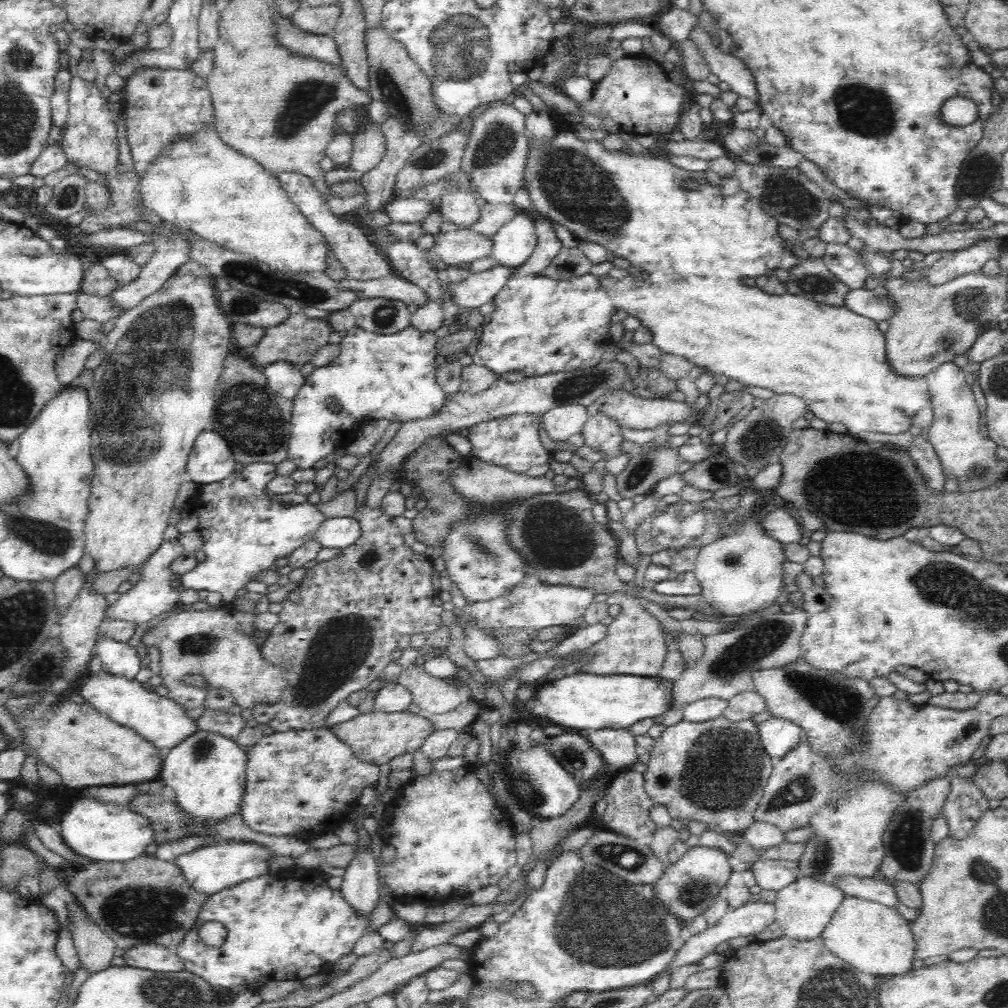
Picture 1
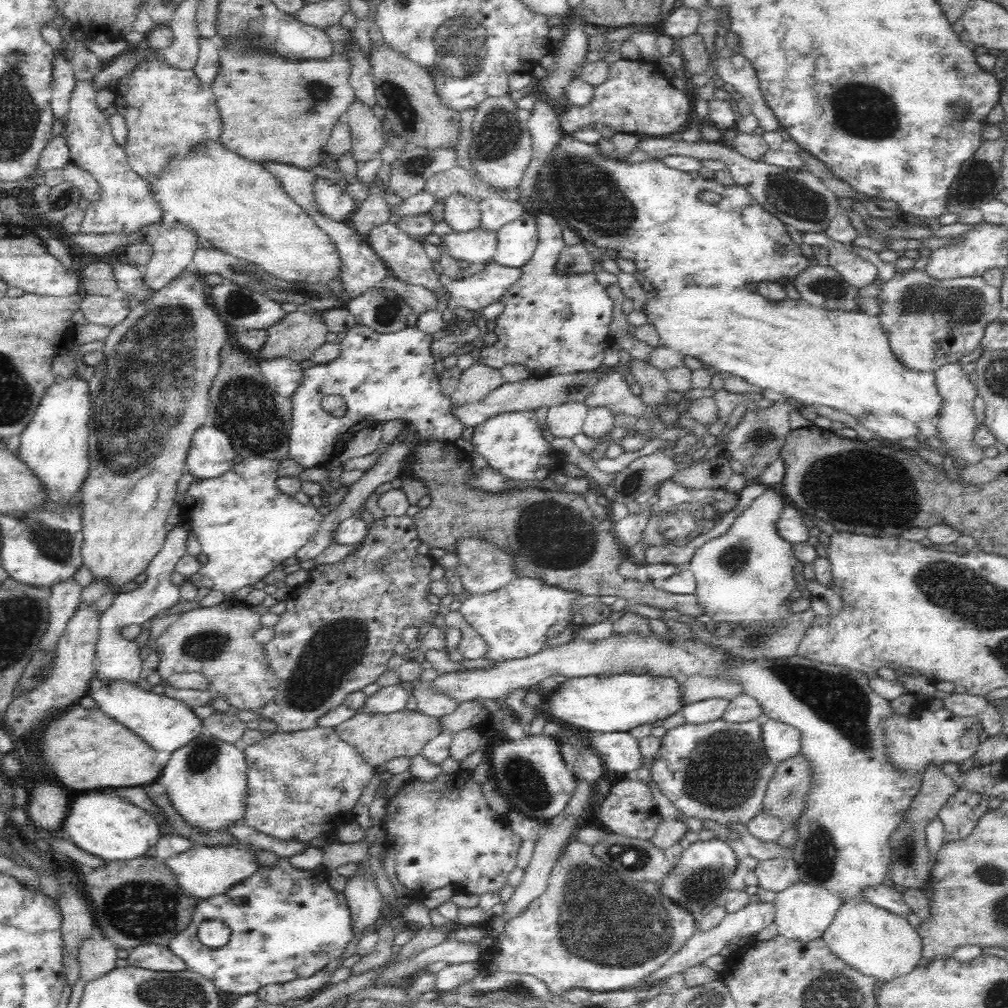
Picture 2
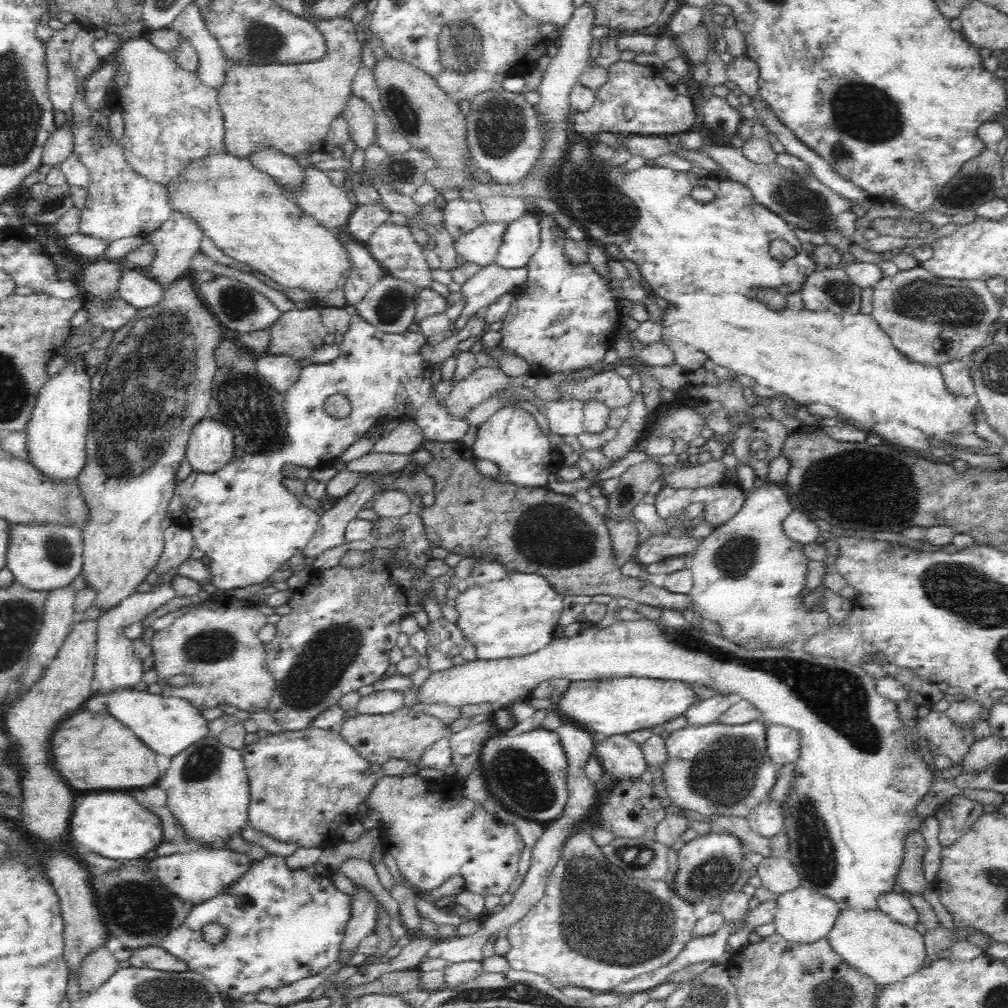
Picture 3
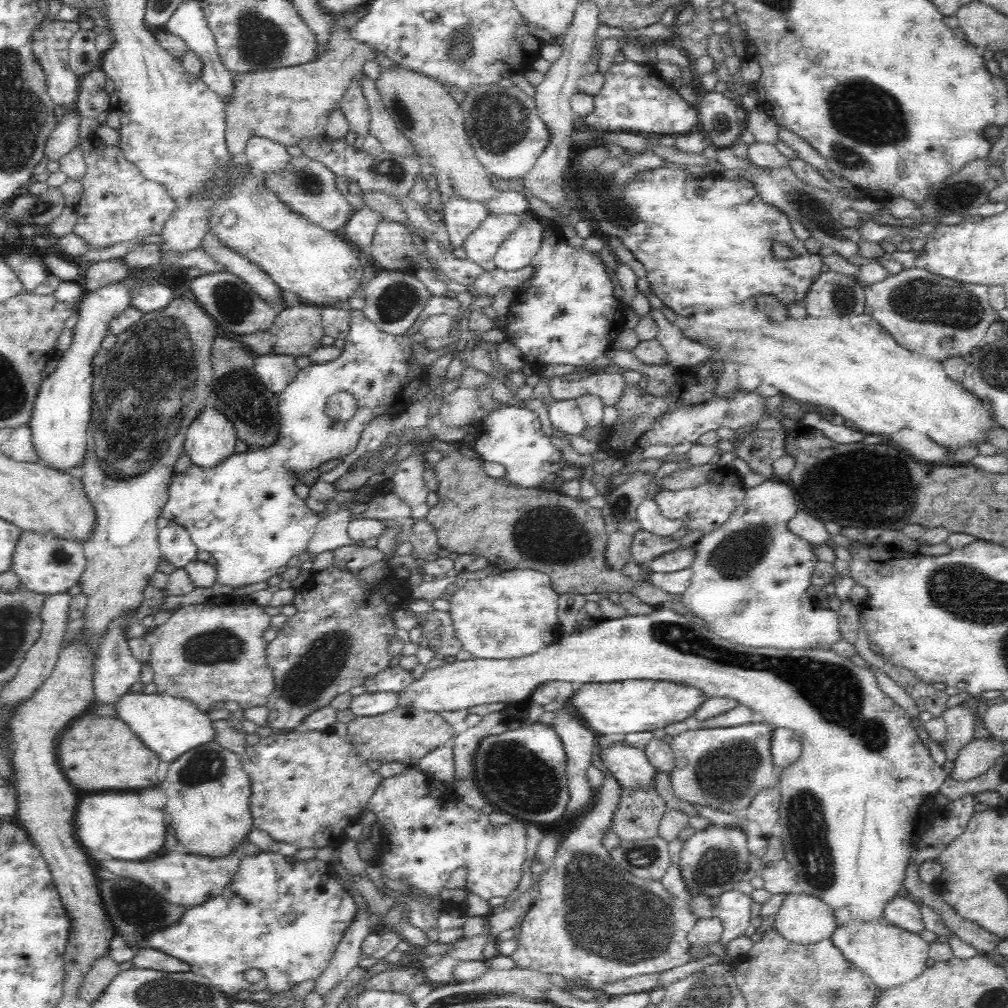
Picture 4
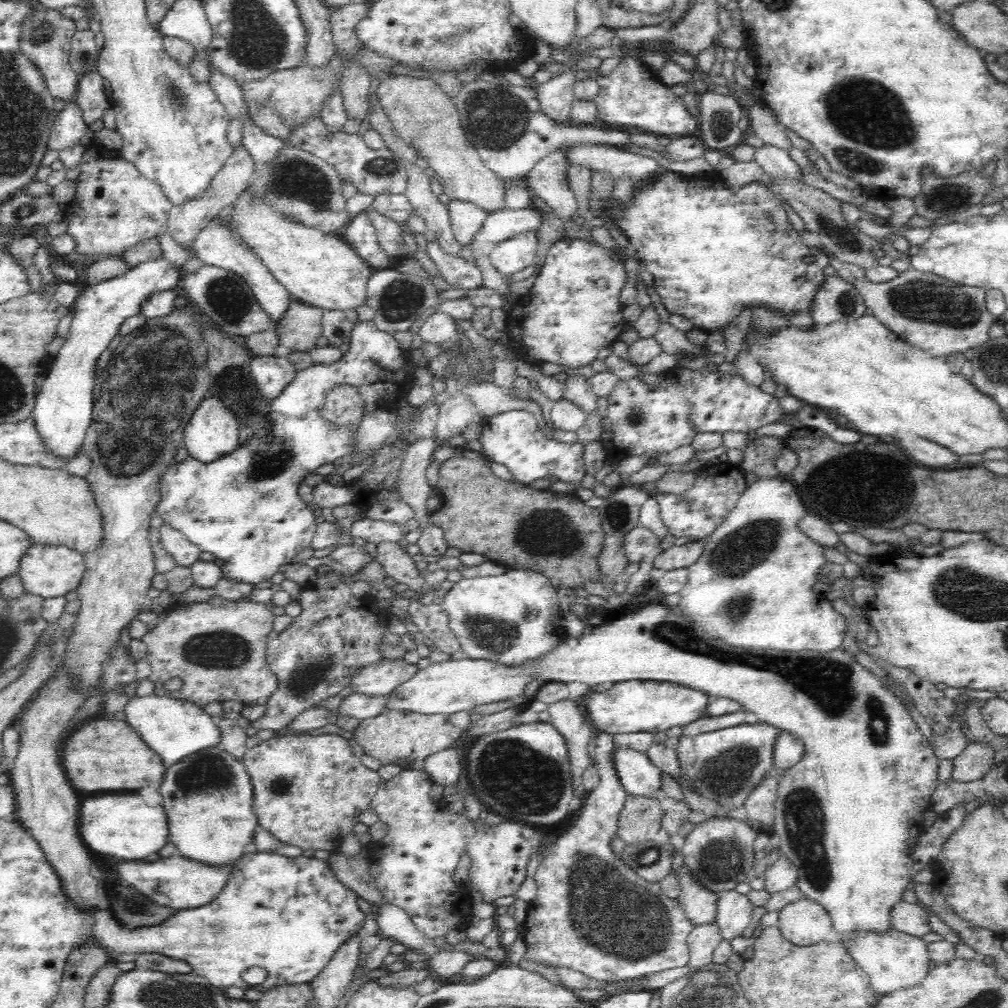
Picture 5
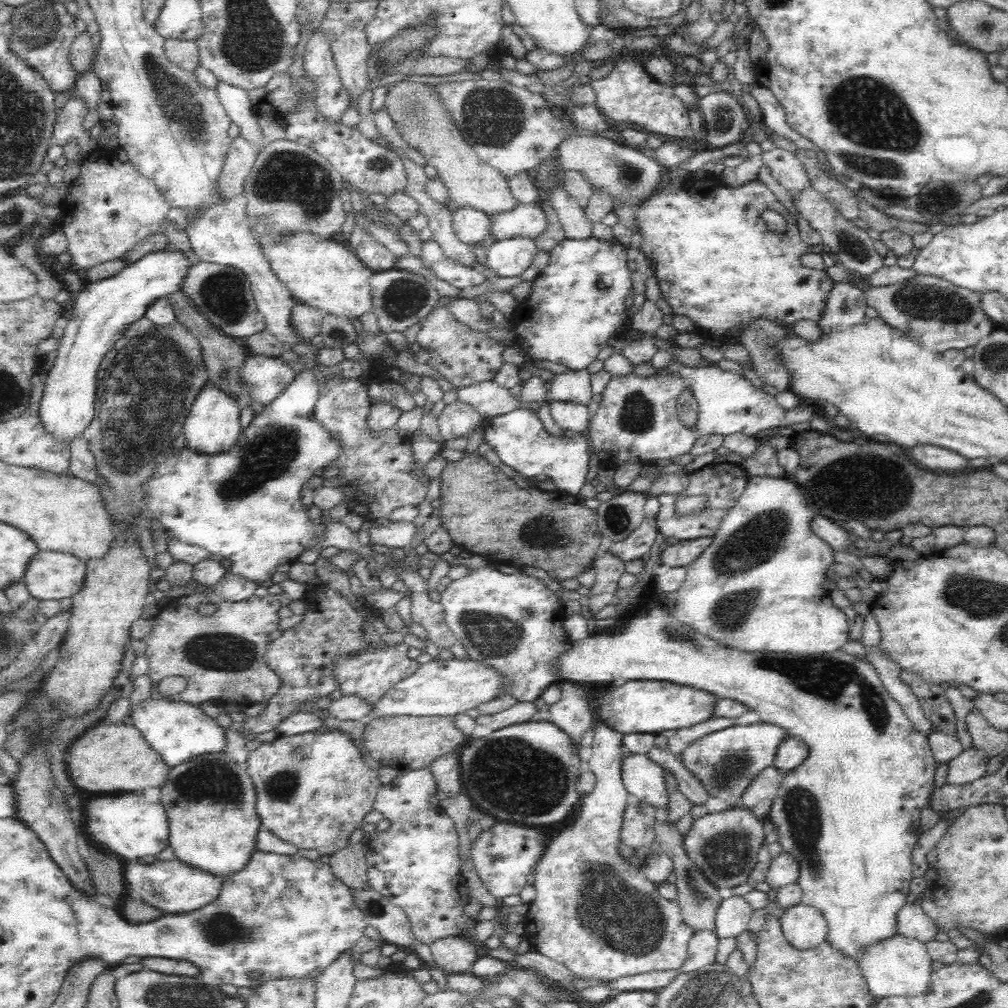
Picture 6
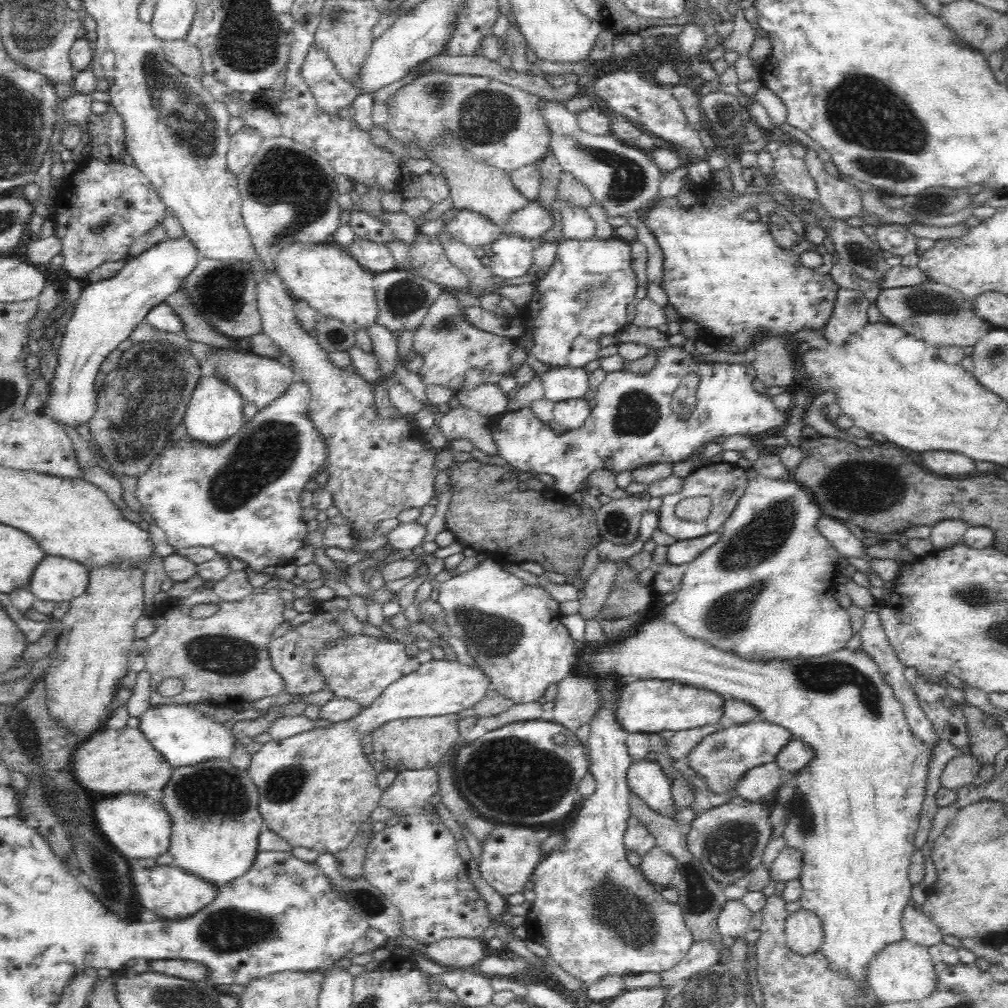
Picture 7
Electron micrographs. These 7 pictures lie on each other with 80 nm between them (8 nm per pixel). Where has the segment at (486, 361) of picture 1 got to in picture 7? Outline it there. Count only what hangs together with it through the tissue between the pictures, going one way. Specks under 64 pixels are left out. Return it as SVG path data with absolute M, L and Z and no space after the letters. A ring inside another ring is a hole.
M613 237L609 240L569 240L560 245L558 256L550 266L550 274L536 286L534 299L524 309L520 320L526 333L534 334L533 346L526 358L534 356L538 362L551 366L582 368L592 360L599 360L601 348L598 338L615 334L628 325L628 307L637 302L638 277L632 269L631 243Z

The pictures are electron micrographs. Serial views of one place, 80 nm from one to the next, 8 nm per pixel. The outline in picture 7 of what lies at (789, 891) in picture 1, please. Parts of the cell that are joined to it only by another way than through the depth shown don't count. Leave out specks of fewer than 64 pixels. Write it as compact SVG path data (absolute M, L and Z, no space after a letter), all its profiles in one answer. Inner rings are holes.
M800 909L788 915L785 924L786 945L796 955L808 956L818 951L823 936L822 923L814 913Z

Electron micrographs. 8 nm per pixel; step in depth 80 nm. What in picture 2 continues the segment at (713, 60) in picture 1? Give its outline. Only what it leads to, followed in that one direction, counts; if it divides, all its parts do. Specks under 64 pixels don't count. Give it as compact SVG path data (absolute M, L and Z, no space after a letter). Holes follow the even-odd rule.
M738 53L729 59L718 57L713 62L713 68L719 74L719 78L722 78L725 84L732 84L736 88L738 97L745 98L751 106L751 112L758 119L759 130L769 133L778 132L782 134L783 141L795 143L780 126L776 115L766 104L759 87L756 69L742 53Z

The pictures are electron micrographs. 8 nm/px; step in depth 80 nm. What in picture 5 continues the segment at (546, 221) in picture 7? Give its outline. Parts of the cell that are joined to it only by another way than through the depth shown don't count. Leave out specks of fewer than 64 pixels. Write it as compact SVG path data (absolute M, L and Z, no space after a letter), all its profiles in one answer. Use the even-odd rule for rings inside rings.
M534 206L528 208L522 208L514 210L513 208L506 208L501 211L493 212L487 216L484 221L484 226L480 229L480 232L474 236L474 240L470 244L470 250L472 255L476 258L476 266L482 272L483 282L481 287L496 291L496 293L507 296L510 293L510 288L506 285L506 278L502 277L489 262L489 255L492 248L495 248L496 244L501 244L504 240L509 240L513 236L519 235L525 232L534 232L542 226L541 211Z

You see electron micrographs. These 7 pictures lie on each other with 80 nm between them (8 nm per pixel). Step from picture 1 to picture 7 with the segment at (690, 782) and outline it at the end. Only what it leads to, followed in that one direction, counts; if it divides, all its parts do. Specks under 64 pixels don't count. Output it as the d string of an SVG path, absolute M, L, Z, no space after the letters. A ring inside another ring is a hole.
M762 719L723 729L706 736L687 756L688 765L699 777L708 778L710 789L716 793L734 790L742 774L746 774L755 767L775 762L778 754L794 740L792 733L786 728Z

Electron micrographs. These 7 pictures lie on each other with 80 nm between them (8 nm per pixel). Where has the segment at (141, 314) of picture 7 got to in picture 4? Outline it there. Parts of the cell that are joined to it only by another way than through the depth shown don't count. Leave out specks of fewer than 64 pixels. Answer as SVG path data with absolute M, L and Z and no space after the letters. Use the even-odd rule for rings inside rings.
M159 263L146 270L131 270L125 280L86 291L80 298L78 322L72 330L71 344L66 350L56 354L58 364L41 383L29 422L36 454L44 465L73 472L74 466L80 465L84 460L87 428L91 421L93 380L96 376L93 370L95 356L102 348L104 338L111 333L112 322L124 316L128 308L134 308L132 294L136 290L142 290L144 286L169 287L170 282L170 274Z

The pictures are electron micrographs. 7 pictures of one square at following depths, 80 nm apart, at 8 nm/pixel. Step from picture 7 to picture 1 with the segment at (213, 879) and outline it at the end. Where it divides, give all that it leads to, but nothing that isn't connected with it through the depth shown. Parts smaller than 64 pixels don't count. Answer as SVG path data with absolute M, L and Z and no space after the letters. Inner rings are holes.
M199 730L163 760L158 779L163 781L175 805L198 823L214 826L218 821L242 812L246 777L247 752L235 740Z

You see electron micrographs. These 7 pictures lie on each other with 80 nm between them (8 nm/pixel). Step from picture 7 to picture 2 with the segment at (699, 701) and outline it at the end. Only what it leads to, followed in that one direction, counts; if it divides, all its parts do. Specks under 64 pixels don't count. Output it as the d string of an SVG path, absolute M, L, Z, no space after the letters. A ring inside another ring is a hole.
M600 675L567 679L564 684L549 694L546 715L552 720L566 722L576 730L590 735L593 732L610 734L630 732L638 726L664 721L686 706L681 693L681 684L674 677L652 675Z

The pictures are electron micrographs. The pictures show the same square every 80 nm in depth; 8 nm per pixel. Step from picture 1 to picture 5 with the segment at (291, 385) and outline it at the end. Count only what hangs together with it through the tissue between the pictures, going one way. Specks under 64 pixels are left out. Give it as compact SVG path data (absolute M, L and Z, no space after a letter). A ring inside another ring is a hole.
M257 356L251 358L248 368L258 392L270 402L282 394L297 374L286 357Z

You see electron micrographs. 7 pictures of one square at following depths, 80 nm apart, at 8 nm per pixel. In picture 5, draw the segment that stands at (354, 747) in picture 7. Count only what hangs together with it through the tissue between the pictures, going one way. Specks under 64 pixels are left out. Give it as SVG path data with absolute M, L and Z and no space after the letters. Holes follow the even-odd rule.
M659 602L642 603L635 613L629 615L621 613L602 625L592 627L589 631L579 638L566 636L563 641L552 652L546 654L541 659L520 665L510 667L508 665L492 662L490 660L472 660L466 656L461 659L448 659L441 662L431 662L424 668L419 668L418 672L410 680L406 680L400 686L394 688L386 696L386 704L384 704L384 712L386 711L408 711L423 714L439 714L451 715L457 712L472 712L477 706L488 704L490 702L500 702L500 700L520 699L520 694L526 686L526 682L532 676L541 676L548 682L564 683L569 690L569 698L581 702L588 691L608 691L609 688L616 683L629 680L652 680L658 682L672 683L684 685L685 687L705 692L712 699L730 699L741 704L748 712L756 714L759 723L766 723L780 731L788 732L794 739L804 743L806 752L803 760L799 764L792 766L790 770L781 772L779 778L779 786L777 790L777 798L774 806L774 820L772 820L773 830L778 834L780 843L778 851L780 855L790 859L796 869L798 869L797 887L801 890L802 897L808 901L818 903L822 908L826 909L826 913L830 917L832 923L832 939L838 942L847 941L852 937L859 937L866 933L885 933L893 928L892 911L897 903L902 902L902 896L906 892L907 886L913 878L912 851L919 837L927 828L924 825L922 812L928 810L931 805L931 797L939 786L938 776L938 758L935 756L931 744L922 735L922 732L910 716L908 708L891 694L890 688L884 686L884 683L874 673L866 669L854 660L853 655L840 649L818 653L812 651L802 651L799 653L780 652L772 649L760 650L760 652L746 652L742 648L732 648L730 644L724 644L722 640L718 640L715 636L708 634L702 630L700 625L692 623L684 619L678 614L674 614L668 609L668 606ZM279 733L244 756L244 767L254 790L253 810L260 826L280 842L302 850L332 852L360 822L360 814L371 808L372 800L383 782L376 771L371 771L352 755L352 743L336 734L310 736L307 733Z

